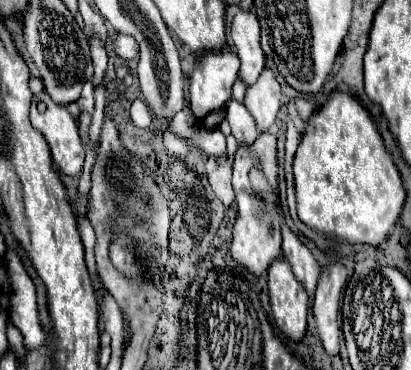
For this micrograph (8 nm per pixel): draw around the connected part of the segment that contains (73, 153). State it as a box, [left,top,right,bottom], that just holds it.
[30,92,84,176]

